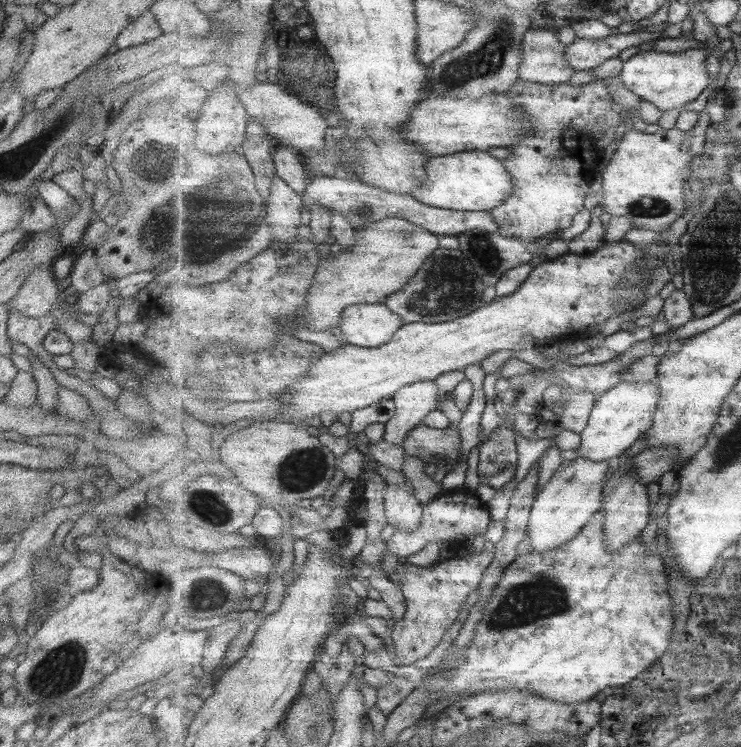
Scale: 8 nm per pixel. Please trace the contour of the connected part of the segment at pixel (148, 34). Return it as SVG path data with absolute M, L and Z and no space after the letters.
M148 10L122 30L115 44L119 49L127 49L150 42L162 33L156 17Z

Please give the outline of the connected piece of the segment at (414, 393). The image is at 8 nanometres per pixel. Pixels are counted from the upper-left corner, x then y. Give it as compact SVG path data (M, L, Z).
M436 380L417 382L403 387L393 398L397 405L396 417L387 425L385 440L404 446L408 435L423 425L424 420L439 409L443 392Z

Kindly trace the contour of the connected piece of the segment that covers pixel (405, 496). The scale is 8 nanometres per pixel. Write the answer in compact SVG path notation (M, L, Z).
M391 485L385 496L389 524L400 529L419 529L425 515L423 502L402 486Z

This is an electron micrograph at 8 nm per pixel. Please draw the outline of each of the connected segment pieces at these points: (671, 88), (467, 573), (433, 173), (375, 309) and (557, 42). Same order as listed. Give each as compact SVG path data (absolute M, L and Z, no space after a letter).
M648 46L624 62L622 83L643 100L664 110L682 108L700 98L700 94L710 86L710 68L708 68L708 48L693 48L681 53L655 51Z
M496 548L493 551L478 552L469 558L449 560L434 569L431 566L415 566L401 564L398 574L402 589L407 596L409 611L404 620L397 621L393 638L396 654L402 665L414 664L416 661L428 658L446 636L446 632L456 624L460 610L468 600L468 594L479 590L487 570L496 561Z
M466 151L427 162L427 181L413 190L413 195L428 206L460 211L493 211L515 193L515 183L504 163L503 153L495 151Z
M386 303L349 306L342 319L340 326L345 340L364 348L387 345L406 323Z
M534 26L527 34L520 80L564 85L576 76L577 72L567 55L569 46L562 42L559 31L552 26Z

